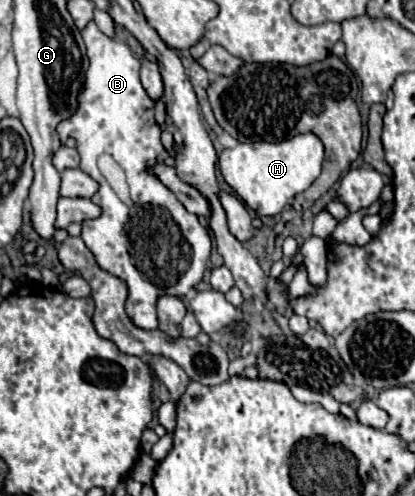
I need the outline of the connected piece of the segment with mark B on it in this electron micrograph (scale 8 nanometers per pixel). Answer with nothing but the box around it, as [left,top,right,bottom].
[56,22,212,330]

